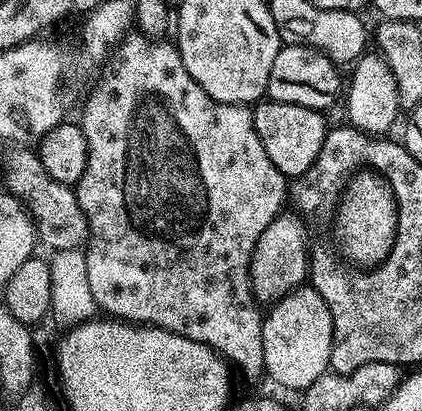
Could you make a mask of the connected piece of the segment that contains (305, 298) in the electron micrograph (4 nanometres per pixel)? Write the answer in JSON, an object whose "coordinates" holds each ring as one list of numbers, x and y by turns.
{"coordinates":[[300,287,286,293,280,301,274,302,263,318,263,369,283,389,302,391,309,388,323,373,331,369,331,348,333,347,333,319,329,307,321,295,310,287]]}

